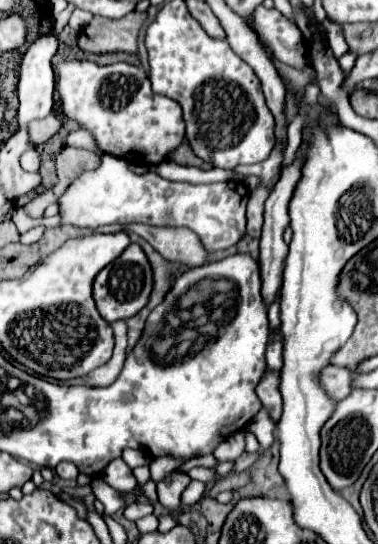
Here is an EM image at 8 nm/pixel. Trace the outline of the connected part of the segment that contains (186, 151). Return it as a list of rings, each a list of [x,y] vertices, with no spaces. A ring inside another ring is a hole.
[[[187,140],[181,144],[179,150],[173,152],[171,158],[173,158],[173,162],[179,162],[179,164],[189,164],[189,166],[199,166],[199,168],[213,168],[213,164],[207,164],[207,162],[199,160],[199,158],[193,154],[191,146],[187,144]]]

